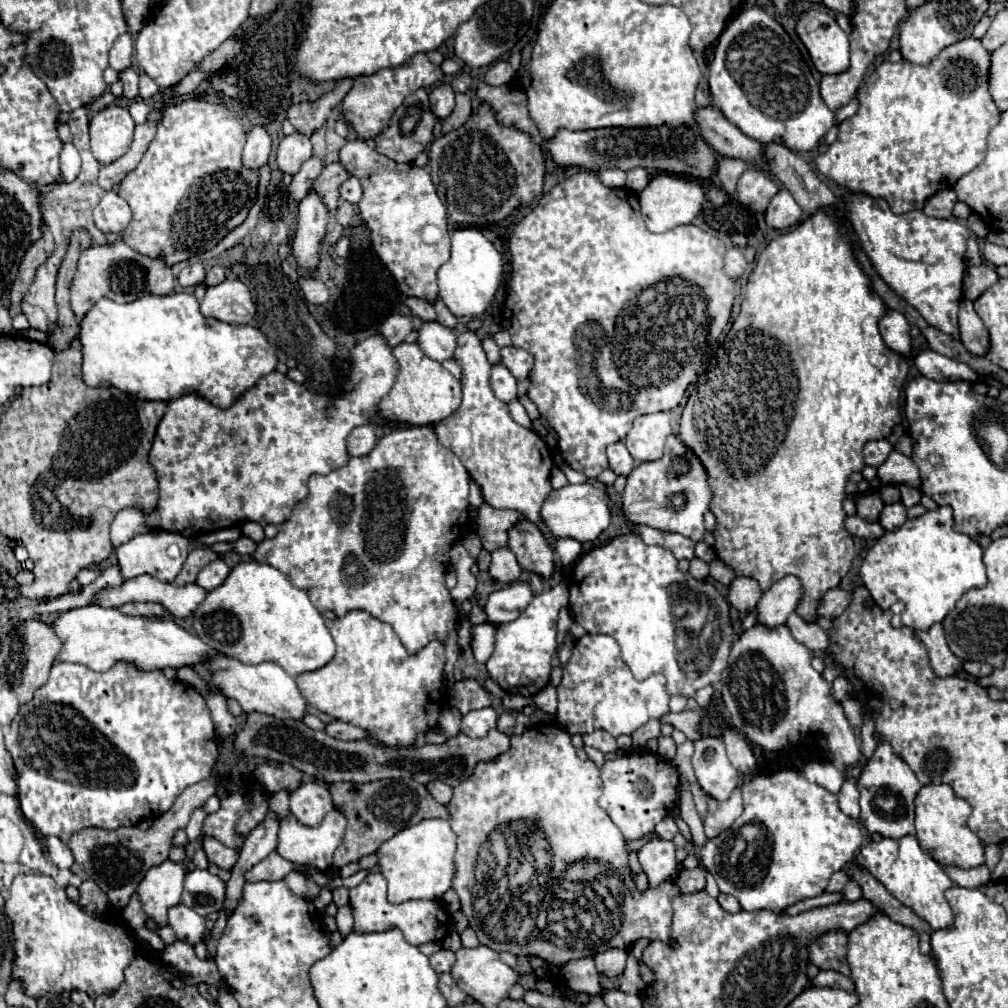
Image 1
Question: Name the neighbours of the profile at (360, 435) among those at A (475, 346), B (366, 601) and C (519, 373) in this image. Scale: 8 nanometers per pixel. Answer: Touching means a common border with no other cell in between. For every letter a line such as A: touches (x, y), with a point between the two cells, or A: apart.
A: apart
B: touches (366, 453)
C: apart

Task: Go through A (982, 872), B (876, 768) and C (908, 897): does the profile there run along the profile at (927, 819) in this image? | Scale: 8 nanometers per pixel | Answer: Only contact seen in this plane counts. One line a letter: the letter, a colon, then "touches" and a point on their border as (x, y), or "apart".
A: touches (962, 867)
B: touches (914, 810)
C: touches (926, 851)

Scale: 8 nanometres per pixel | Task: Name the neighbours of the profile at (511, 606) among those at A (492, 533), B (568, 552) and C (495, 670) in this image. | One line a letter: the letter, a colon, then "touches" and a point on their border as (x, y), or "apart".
A: apart
B: apart
C: touches (518, 615)

